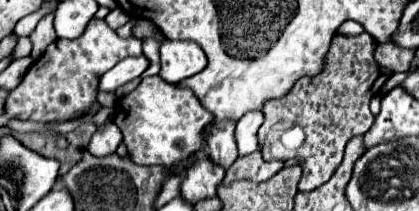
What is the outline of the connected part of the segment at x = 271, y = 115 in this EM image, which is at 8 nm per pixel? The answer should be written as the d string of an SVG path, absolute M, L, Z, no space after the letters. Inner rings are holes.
M361 33L357 37L339 35L333 39L333 45L327 53L327 67L323 75L317 75L315 79L303 77L299 79L299 83L295 83L287 99L275 99L265 103L263 107L265 121L259 127L259 149L265 161L271 159L301 161L303 173L298 191L313 191L315 187L327 183L343 161L343 149L347 141L353 135L363 135L371 127L375 117L369 111L369 101L375 89L381 87L381 83L385 81L385 75L381 79L379 65L373 59L373 49L375 49L375 41L367 33ZM299 123L305 131L305 141L301 149L293 153L283 147L279 137L285 129Z

